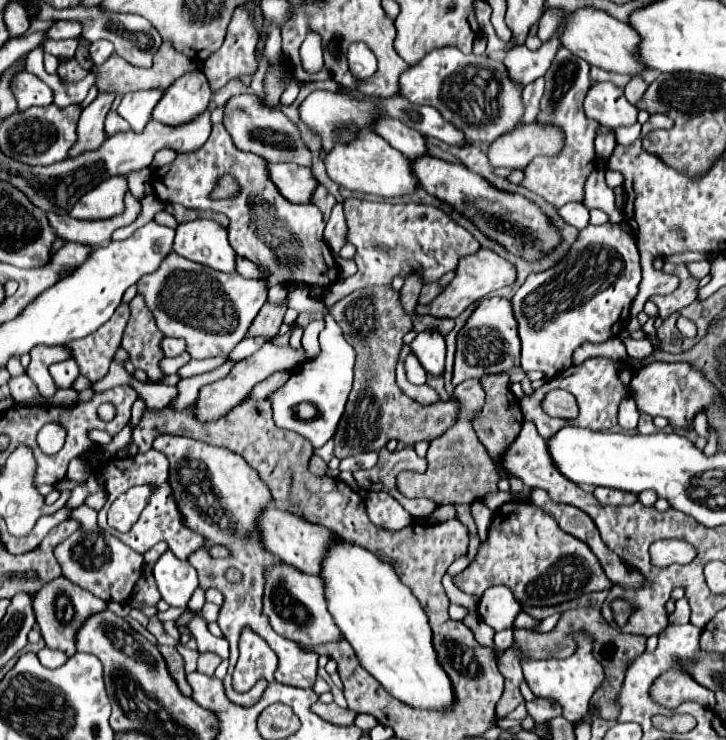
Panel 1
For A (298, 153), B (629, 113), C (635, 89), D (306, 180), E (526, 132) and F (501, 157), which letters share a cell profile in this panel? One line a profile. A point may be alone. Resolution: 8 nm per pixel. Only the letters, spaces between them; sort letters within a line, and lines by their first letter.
A
B
C
D
E F

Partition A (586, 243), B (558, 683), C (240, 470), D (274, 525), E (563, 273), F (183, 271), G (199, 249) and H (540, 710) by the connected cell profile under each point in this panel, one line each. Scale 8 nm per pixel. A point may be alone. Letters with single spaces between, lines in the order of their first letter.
A E
B
C
D
F
G
H

